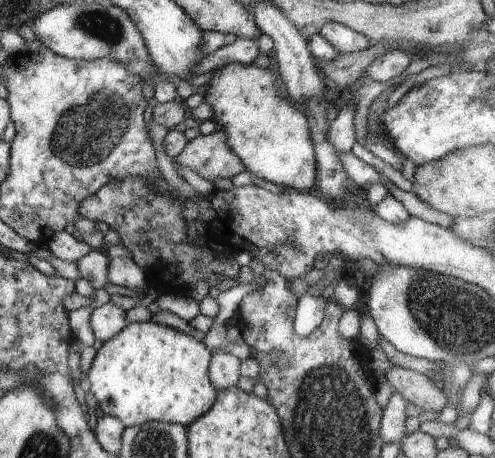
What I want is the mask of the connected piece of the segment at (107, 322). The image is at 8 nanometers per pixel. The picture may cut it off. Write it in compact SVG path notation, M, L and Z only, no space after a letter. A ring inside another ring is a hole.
M111 301L96 308L91 315L91 328L95 338L107 342L119 334L128 324L127 312Z

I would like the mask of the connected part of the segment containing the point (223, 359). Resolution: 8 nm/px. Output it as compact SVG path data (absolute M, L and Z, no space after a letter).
M214 353L209 365L209 380L212 387L218 392L220 390L237 387L240 381L241 361L229 353Z

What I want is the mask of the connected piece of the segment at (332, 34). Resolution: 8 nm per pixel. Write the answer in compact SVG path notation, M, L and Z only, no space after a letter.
M325 21L319 32L326 42L330 42L336 52L339 53L355 53L366 50L372 44L366 36L342 26L342 24L331 23Z

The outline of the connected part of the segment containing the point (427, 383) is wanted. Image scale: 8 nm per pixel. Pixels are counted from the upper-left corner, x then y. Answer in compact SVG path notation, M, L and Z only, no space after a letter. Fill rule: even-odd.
M394 367L385 376L394 392L400 393L408 403L423 411L440 412L448 403L444 390L438 389L431 379L418 372Z

